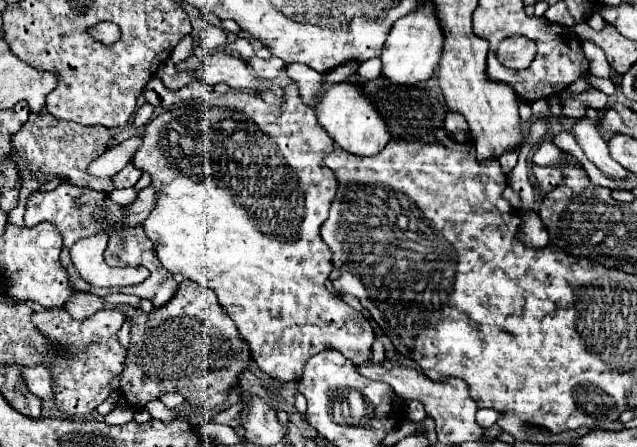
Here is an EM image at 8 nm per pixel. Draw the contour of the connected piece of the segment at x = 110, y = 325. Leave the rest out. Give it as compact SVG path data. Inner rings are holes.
M105 307L95 317L87 321L75 321L69 317L65 309L43 309L31 315L33 323L49 337L49 341L55 341L55 345L73 345L79 349L85 349L75 359L59 357L51 367L55 373L55 405L59 411L71 415L71 417L83 417L97 409L107 397L109 397L109 381L113 375L121 373L125 367L125 349L119 345L117 331L123 325L123 313L115 307Z

